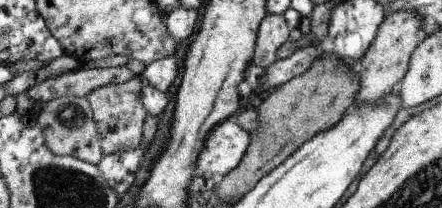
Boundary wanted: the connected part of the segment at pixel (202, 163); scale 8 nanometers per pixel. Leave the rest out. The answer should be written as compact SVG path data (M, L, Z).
M227 119L206 137L204 149L195 162L196 169L224 176L238 165L249 145L249 135Z

